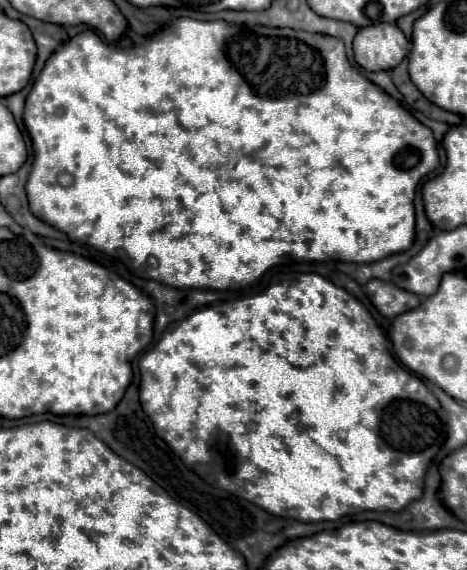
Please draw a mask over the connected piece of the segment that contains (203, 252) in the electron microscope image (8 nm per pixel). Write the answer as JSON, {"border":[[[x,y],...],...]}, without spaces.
{"border":[[[176,18],[168,28],[146,36],[144,44],[134,44],[130,48],[110,46],[92,30],[80,32],[54,50],[50,60],[46,60],[44,70],[26,98],[24,124],[34,148],[34,162],[26,180],[30,212],[42,222],[64,232],[70,240],[80,240],[104,254],[126,258],[128,266],[144,278],[158,280],[174,288],[244,288],[260,280],[272,266],[322,260],[376,262],[386,254],[408,250],[414,238],[412,200],[416,186],[438,166],[432,130],[404,110],[398,100],[360,74],[348,62],[344,42],[340,38],[292,28],[248,28],[224,20],[202,22],[194,18]]]}

